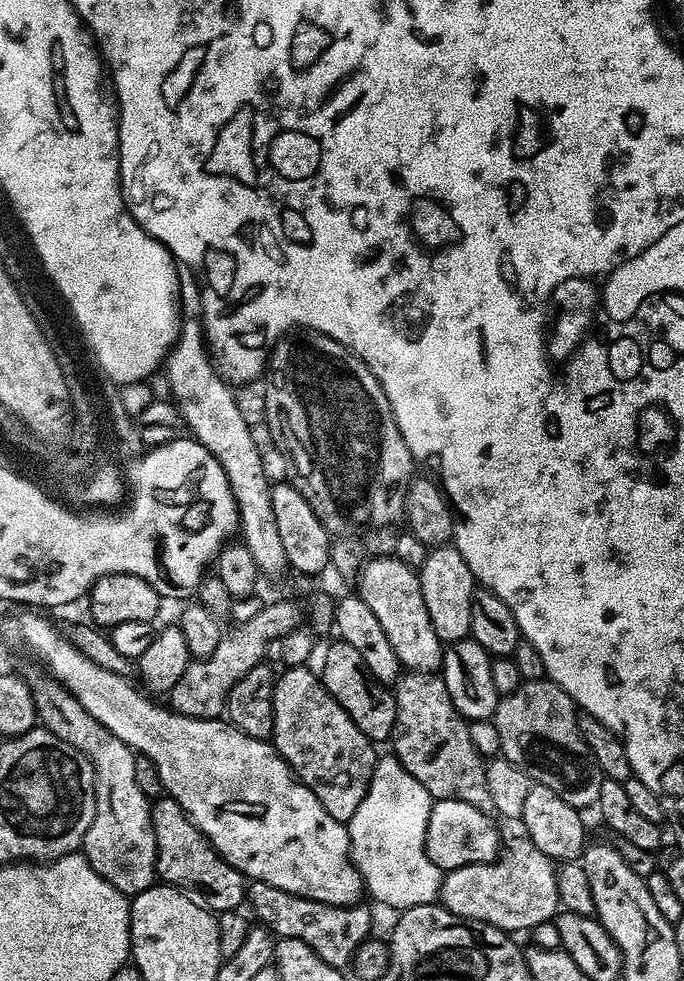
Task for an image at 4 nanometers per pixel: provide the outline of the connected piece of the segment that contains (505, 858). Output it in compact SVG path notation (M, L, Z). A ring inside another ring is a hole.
M527 838L512 840L503 845L502 851L495 860L489 864L467 864L461 868L455 868L452 872L443 873L440 882L439 903L448 908L455 916L463 920L477 920L486 922L495 928L509 934L516 932L527 933L534 926L553 919L560 908L558 898L558 882L556 881L557 865L534 842Z

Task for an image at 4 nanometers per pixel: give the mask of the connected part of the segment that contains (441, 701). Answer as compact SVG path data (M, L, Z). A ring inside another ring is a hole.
M408 672L395 685L396 731L394 741L396 740L396 749L394 749L394 755L402 762L406 770L410 770L410 774L414 774L414 778L418 778L418 782L422 782L422 786L426 786L433 801L461 800L470 802L470 806L483 812L495 813L496 807L490 798L490 790L486 790L485 757L480 756L478 750L474 750L474 742L470 742L469 721L462 716L457 716L450 698L446 698L447 692L442 682L441 684L432 682L432 676L426 680L424 672Z

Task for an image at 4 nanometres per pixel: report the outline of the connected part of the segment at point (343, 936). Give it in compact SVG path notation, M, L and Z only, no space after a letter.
M261 880L251 881L246 888L246 900L261 925L268 927L277 937L298 938L308 946L312 944L359 944L370 935L372 916L369 910L355 905L334 905L318 902L306 896L296 896L278 890Z

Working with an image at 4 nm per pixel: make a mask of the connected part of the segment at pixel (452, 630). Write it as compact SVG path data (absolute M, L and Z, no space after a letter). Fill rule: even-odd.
M436 546L431 549L426 562L418 569L422 598L426 598L426 611L430 614L430 626L442 642L467 640L470 636L470 602L478 585L472 577L472 568L466 566L466 558L455 546Z

